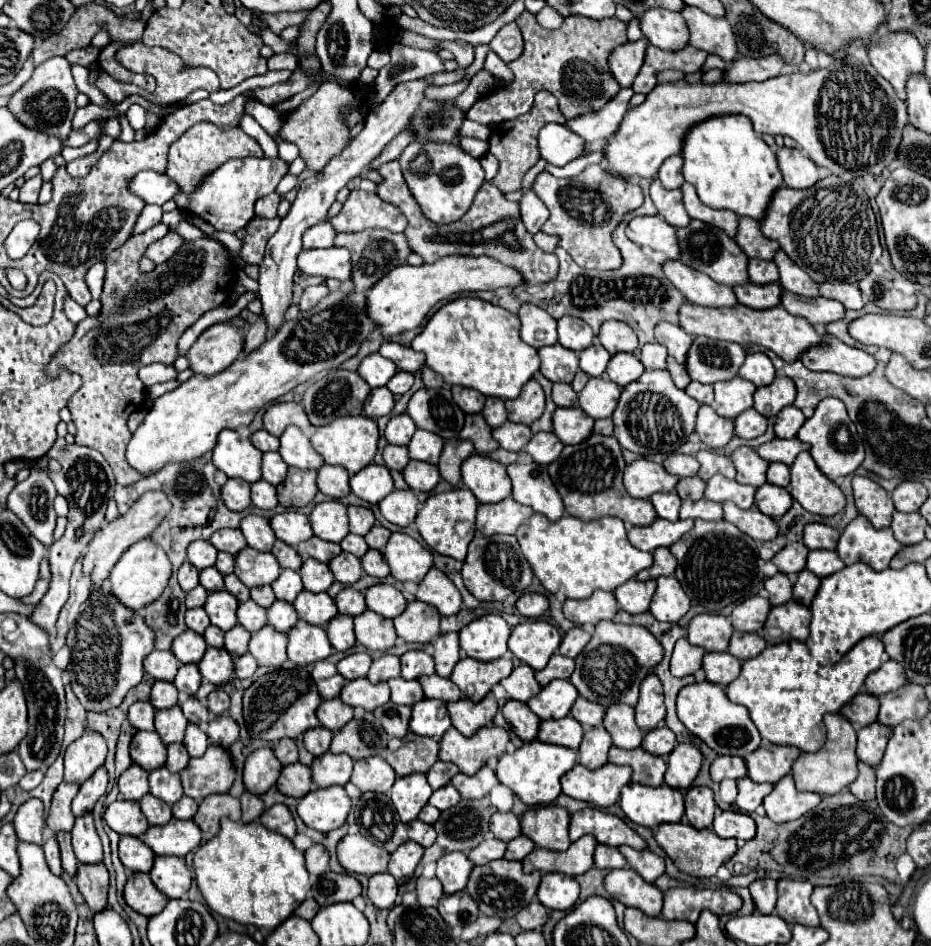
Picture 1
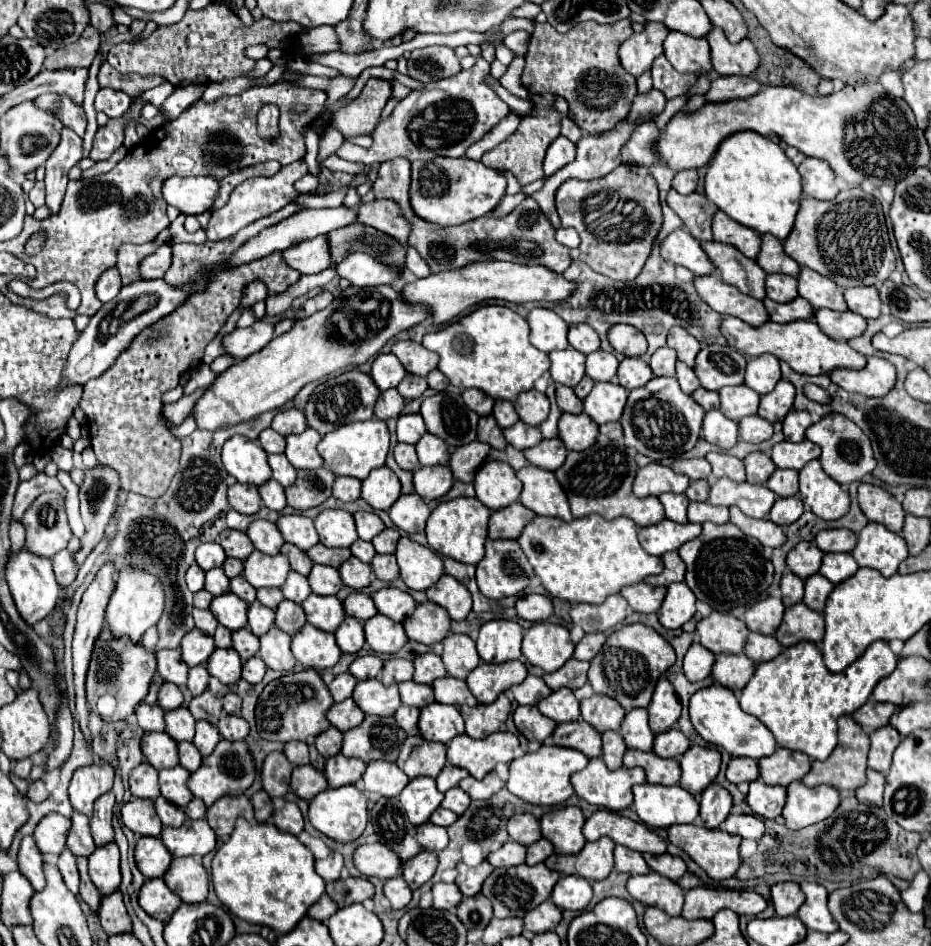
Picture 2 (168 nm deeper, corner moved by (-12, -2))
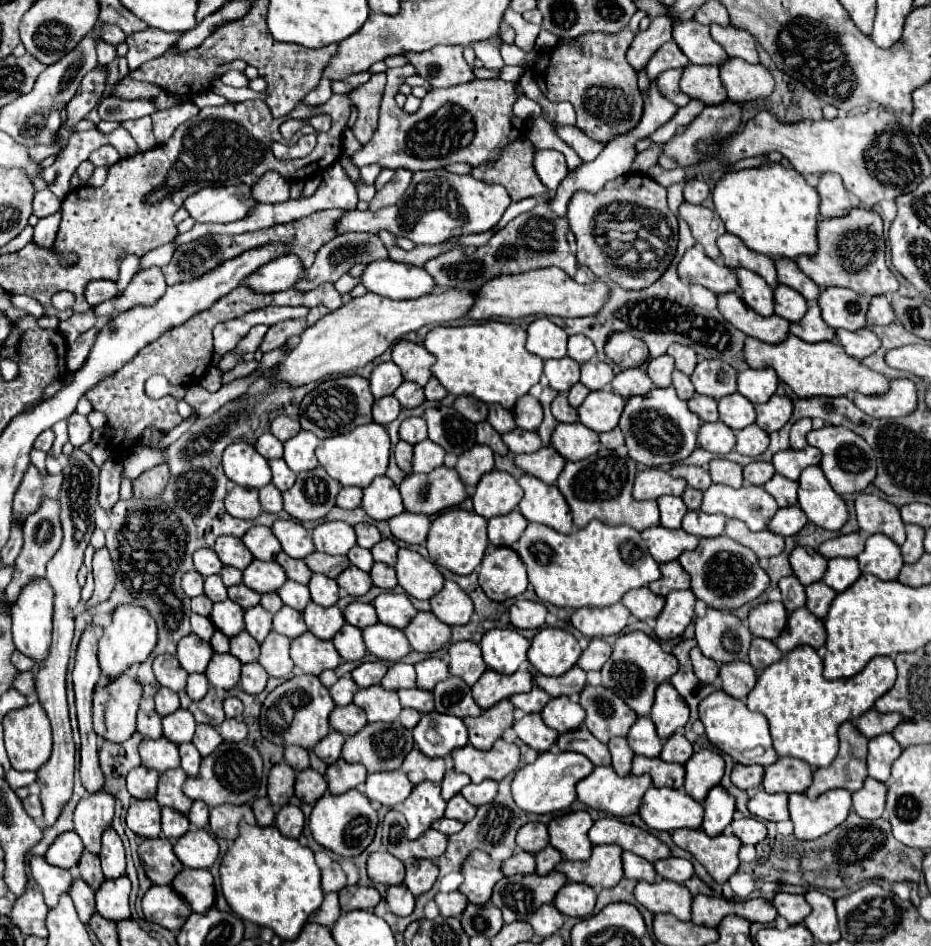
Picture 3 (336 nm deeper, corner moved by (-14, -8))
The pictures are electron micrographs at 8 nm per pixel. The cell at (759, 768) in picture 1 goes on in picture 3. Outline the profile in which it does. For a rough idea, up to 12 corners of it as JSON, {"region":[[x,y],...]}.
{"region":[[782,757],[764,769],[768,793],[802,793],[812,767]]}

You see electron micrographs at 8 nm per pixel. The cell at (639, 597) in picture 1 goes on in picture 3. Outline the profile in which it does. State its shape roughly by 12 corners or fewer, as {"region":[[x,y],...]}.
{"region":[[648,587],[632,589],[622,603],[640,621],[656,619],[664,597]]}

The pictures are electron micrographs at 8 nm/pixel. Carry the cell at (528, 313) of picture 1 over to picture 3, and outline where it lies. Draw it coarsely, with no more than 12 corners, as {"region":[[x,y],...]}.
{"region":[[550,319],[528,327],[526,349],[542,359],[566,357],[568,335]]}

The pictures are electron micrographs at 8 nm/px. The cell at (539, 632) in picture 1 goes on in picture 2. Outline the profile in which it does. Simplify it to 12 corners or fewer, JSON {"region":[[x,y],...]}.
{"region":[[534,623],[522,655],[546,673],[574,653],[562,625]]}

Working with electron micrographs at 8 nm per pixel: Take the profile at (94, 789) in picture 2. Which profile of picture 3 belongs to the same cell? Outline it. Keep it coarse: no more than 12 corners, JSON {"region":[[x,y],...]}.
{"region":[[106,791],[78,801],[74,831],[88,851],[112,823],[114,797]]}

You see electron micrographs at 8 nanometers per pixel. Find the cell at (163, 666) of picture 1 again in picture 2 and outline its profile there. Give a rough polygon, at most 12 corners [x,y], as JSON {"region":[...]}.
{"region":[[178,649],[156,651],[164,681],[186,685],[188,665]]}

